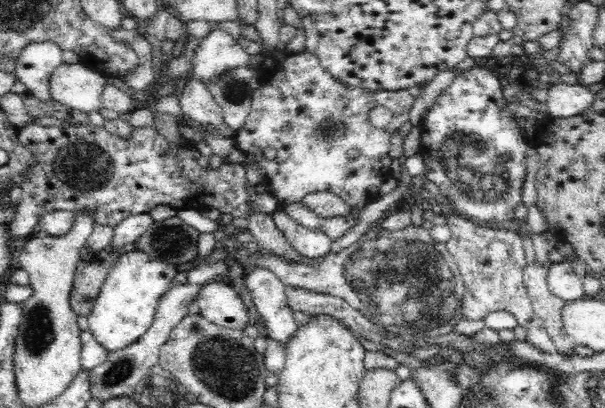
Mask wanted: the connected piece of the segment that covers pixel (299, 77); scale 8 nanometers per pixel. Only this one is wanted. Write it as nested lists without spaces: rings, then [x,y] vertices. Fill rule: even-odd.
[[[305,49],[298,54],[289,54],[273,71],[264,76],[264,79],[261,81],[261,85],[259,85],[259,87],[257,87],[252,94],[252,107],[247,121],[245,121],[241,129],[236,130],[236,134],[233,138],[236,143],[236,148],[240,149],[243,153],[245,153],[245,155],[253,154],[253,161],[255,165],[264,169],[265,176],[261,181],[266,180],[266,183],[270,182],[270,185],[272,185],[271,193],[275,196],[275,198],[277,198],[277,201],[281,206],[300,202],[308,193],[331,192],[338,195],[343,201],[345,201],[345,203],[351,205],[351,209],[361,209],[376,199],[379,193],[379,187],[383,185],[383,181],[393,175],[392,168],[390,167],[392,158],[389,156],[389,148],[392,144],[391,139],[397,135],[399,127],[401,127],[403,123],[409,121],[409,111],[412,109],[415,99],[417,99],[417,97],[407,90],[369,91],[365,88],[345,85],[335,79],[335,77],[331,76],[331,74],[325,72],[325,69],[321,68],[321,62],[319,62],[317,56]],[[375,107],[387,107],[387,109],[391,109],[391,111],[393,111],[393,119],[391,119],[391,123],[389,123],[389,127],[387,127],[387,129],[377,129],[369,123],[369,111],[371,111],[371,109],[375,109]],[[267,147],[275,149],[275,159],[269,160],[265,157],[265,149],[267,149]]]

